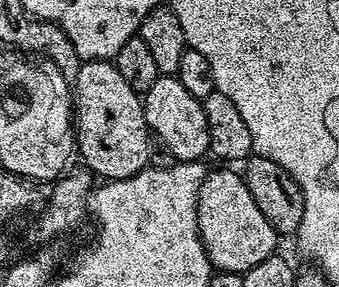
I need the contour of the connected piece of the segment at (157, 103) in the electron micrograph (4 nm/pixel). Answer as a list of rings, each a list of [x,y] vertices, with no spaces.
[[[175,76],[156,78],[154,84],[150,84],[150,88],[143,91],[142,101],[149,131],[173,153],[175,161],[198,162],[208,154],[208,133],[206,132],[204,103],[201,99],[190,96],[190,92],[186,92],[186,87]]]

